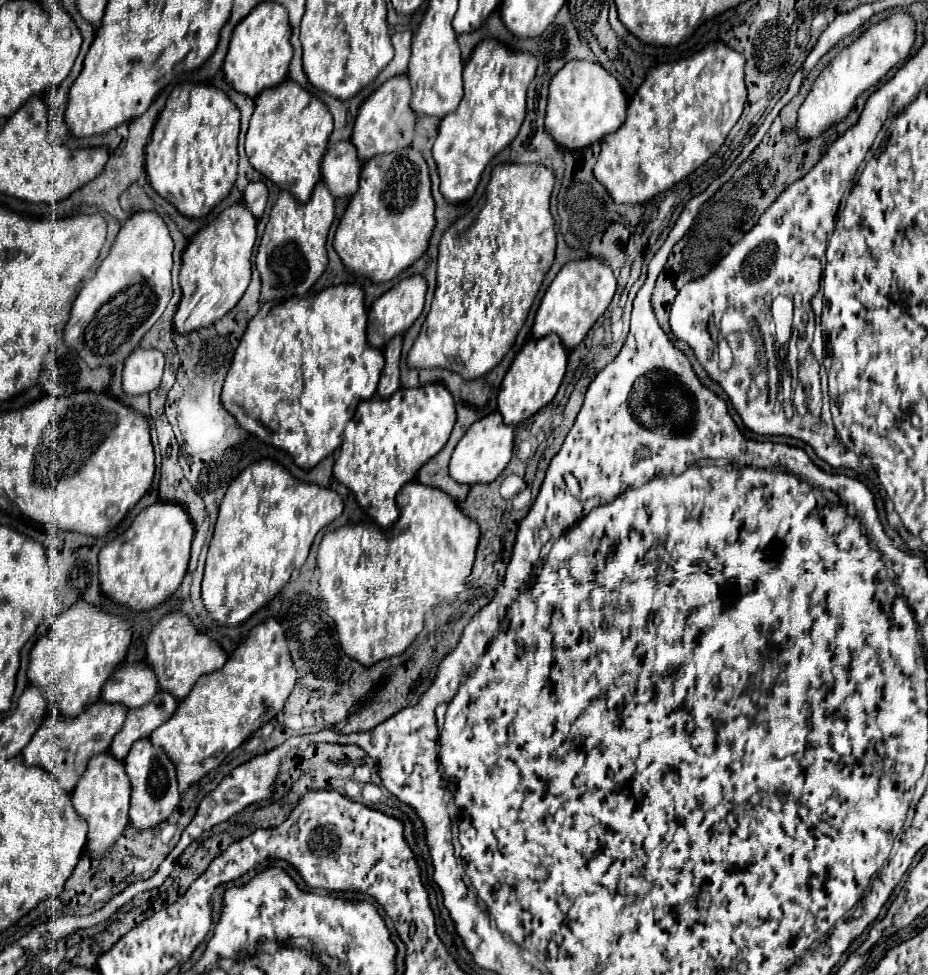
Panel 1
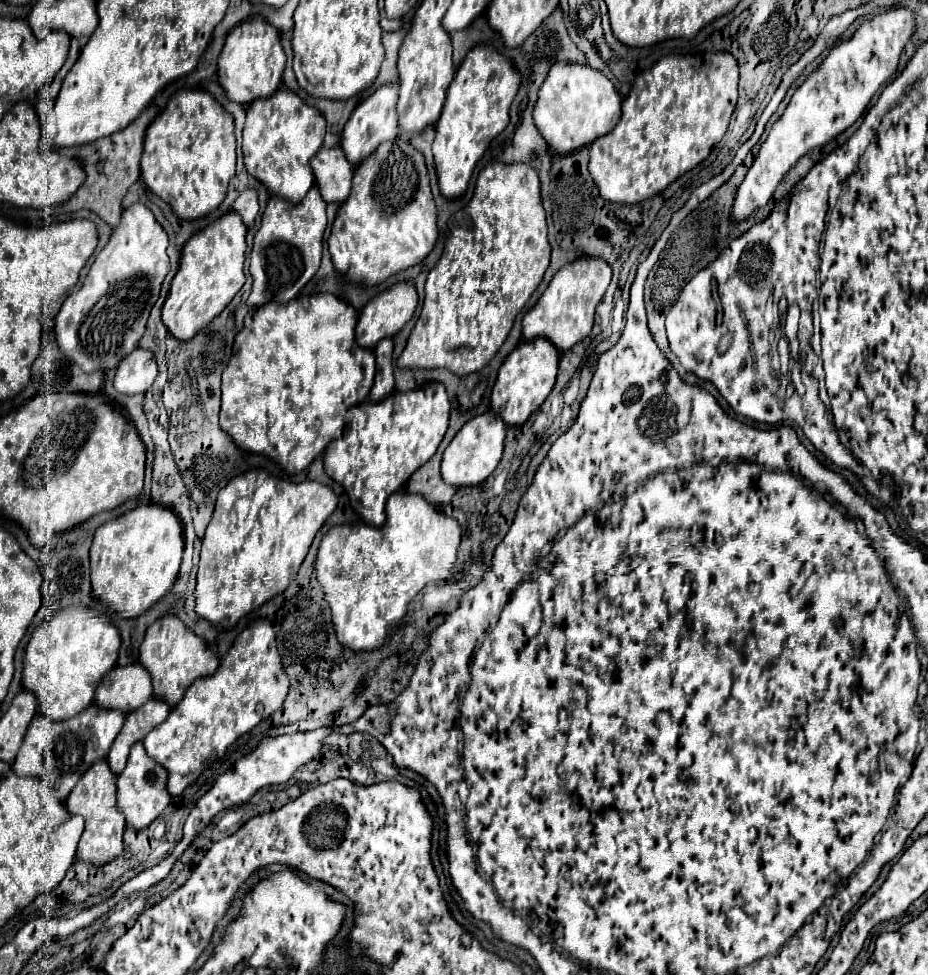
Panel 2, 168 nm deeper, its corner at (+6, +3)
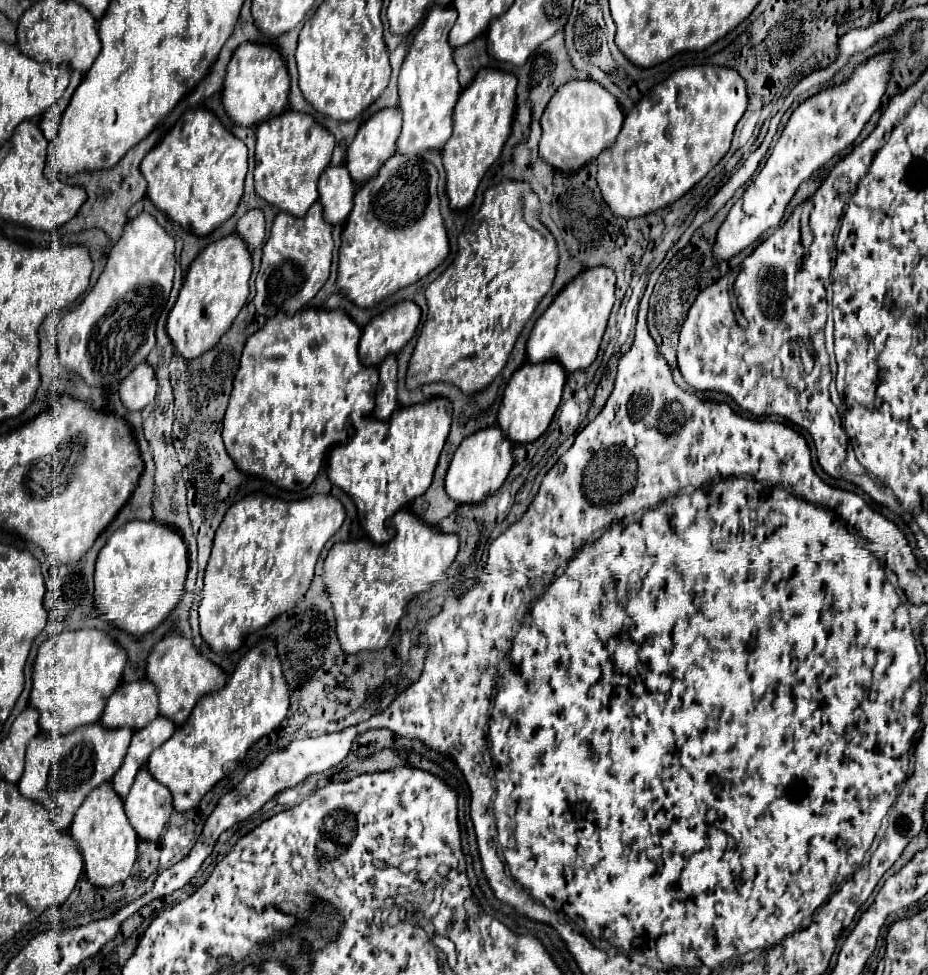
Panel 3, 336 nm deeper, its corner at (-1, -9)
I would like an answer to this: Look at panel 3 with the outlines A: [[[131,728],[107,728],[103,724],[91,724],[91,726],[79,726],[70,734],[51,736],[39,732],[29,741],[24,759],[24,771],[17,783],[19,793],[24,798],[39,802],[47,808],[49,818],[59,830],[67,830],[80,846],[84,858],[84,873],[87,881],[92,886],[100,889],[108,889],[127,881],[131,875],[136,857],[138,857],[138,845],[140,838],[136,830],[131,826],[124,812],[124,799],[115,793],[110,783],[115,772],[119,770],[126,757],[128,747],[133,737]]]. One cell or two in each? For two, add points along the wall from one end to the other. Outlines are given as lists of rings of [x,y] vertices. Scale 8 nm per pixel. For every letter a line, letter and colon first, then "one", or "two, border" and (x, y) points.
A: two, border (109, 781), (104, 781), (85, 797), (75, 810), (70, 827)

